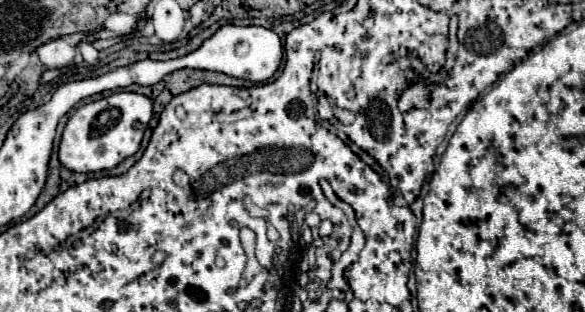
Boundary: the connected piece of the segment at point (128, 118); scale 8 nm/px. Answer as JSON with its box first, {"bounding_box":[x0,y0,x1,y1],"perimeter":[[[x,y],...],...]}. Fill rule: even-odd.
{"bounding_box":[59,92,153,172],"perimeter":[[[117,92],[107,98],[89,102],[69,118],[59,144],[59,162],[71,172],[111,170],[127,156],[139,150],[143,128],[153,116],[153,102],[135,92]]]}

